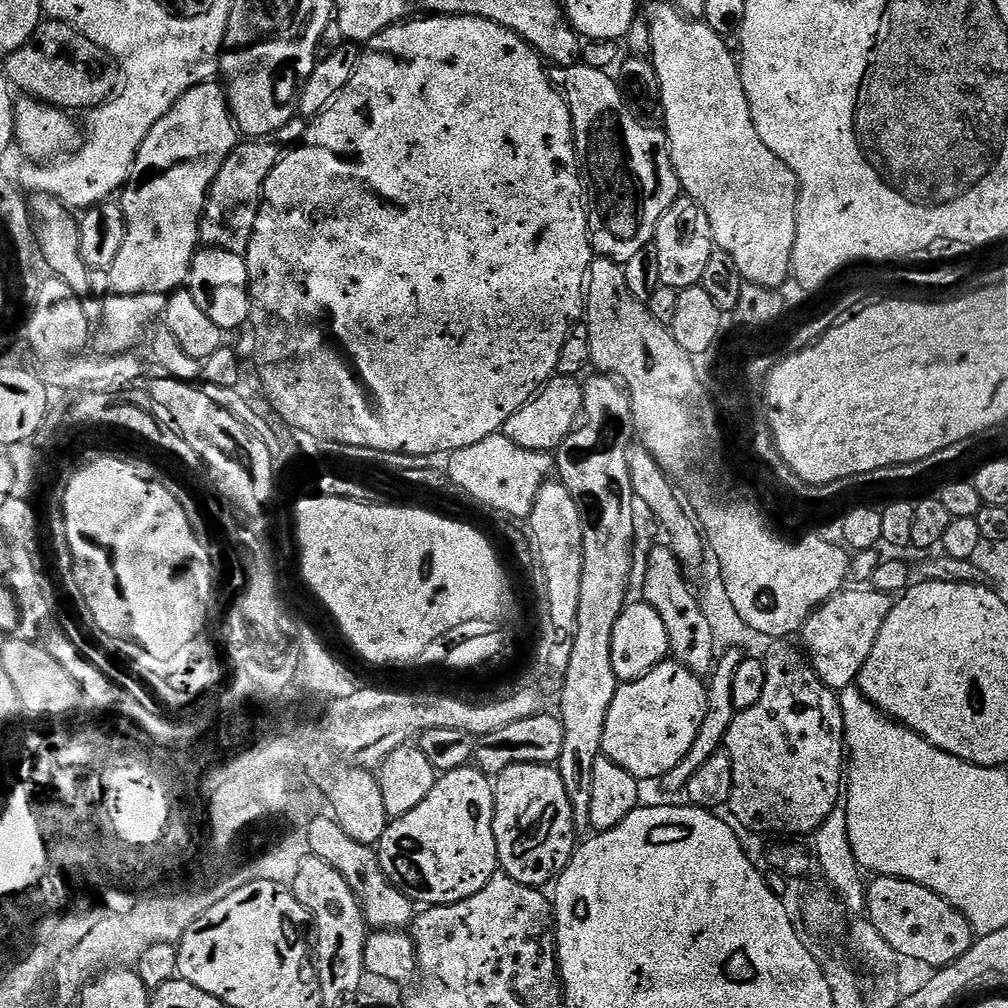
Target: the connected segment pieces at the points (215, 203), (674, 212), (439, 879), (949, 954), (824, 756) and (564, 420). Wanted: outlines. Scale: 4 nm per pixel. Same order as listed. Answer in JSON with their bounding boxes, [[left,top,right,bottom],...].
[[200,118,305,248],[654,198,714,290],[378,766,500,905],[866,876,974,970],[724,638,846,838],[502,374,584,453]]

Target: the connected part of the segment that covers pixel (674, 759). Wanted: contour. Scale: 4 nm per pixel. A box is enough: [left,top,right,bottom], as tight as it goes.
[600,658,707,781]

